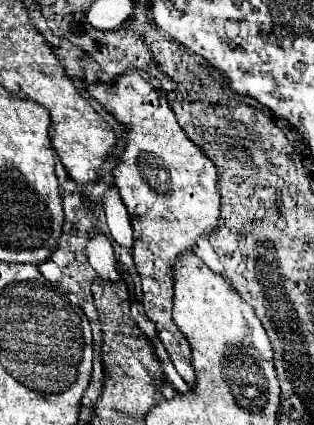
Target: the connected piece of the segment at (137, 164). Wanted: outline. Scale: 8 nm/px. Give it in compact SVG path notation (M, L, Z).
M124 72L112 80L96 78L86 90L128 130L126 148L118 158L120 164L116 164L112 176L134 230L132 256L142 280L142 304L146 316L156 322L158 338L168 350L176 372L194 386L188 340L172 322L172 262L180 252L192 250L196 238L208 236L216 228L220 210L216 166L192 140L186 138L166 94L154 88L138 72Z

